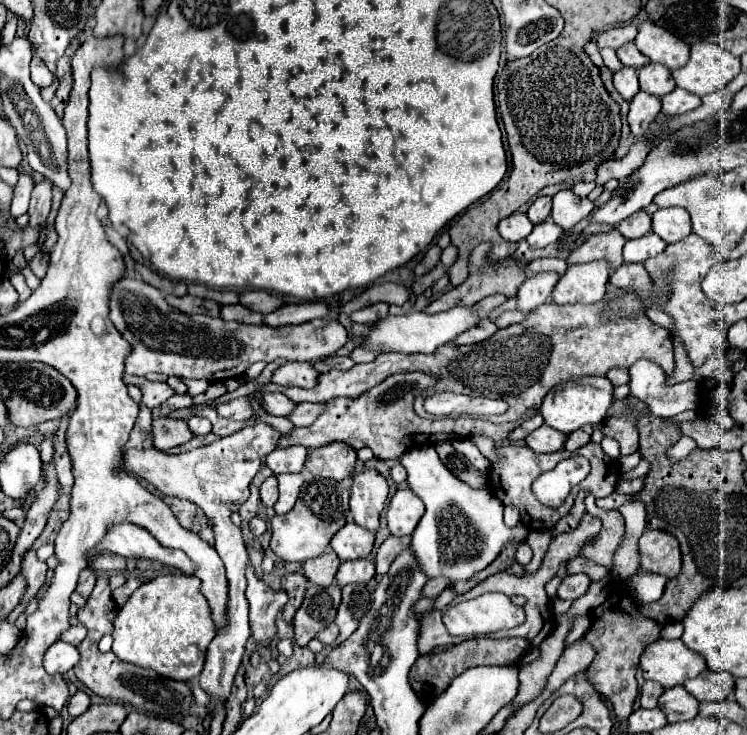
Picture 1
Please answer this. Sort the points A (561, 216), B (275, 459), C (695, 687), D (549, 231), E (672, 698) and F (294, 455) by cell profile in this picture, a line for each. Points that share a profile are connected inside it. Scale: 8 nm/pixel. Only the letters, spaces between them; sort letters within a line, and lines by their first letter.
A
B F
C
D
E

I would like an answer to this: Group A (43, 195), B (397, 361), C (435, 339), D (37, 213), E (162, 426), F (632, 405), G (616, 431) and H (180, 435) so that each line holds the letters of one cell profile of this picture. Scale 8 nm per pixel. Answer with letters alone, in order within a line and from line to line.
A D
B
C
E H
F G

